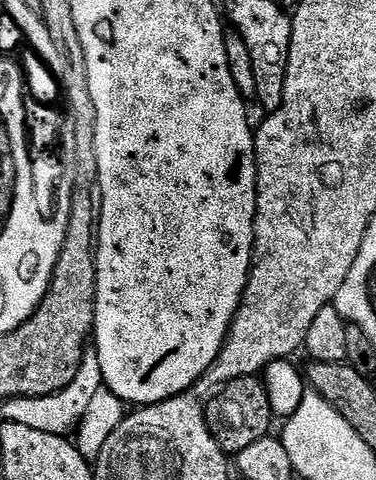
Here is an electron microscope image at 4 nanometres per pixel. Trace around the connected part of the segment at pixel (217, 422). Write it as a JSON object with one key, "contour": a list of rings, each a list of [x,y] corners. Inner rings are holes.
{"contour":[[[243,375],[240,379],[233,379],[209,396],[205,409],[206,424],[212,437],[216,437],[220,449],[230,457],[238,456],[248,449],[248,445],[267,438],[271,434],[270,422],[276,419],[266,384],[258,375]]]}

